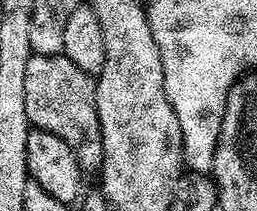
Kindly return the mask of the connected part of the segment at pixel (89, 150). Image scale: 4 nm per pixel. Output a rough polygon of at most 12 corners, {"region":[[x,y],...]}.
{"region":[[64,54],[25,66],[32,129],[57,134],[98,173],[96,77]]}

